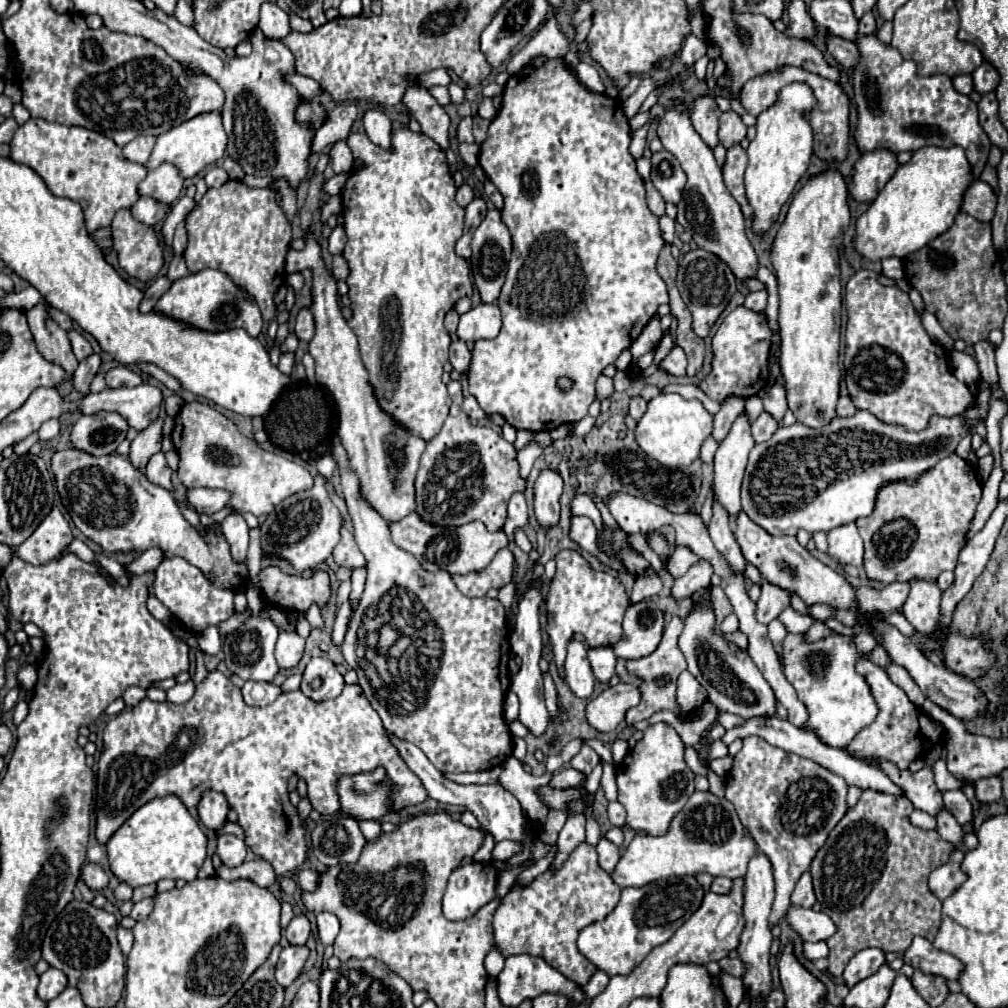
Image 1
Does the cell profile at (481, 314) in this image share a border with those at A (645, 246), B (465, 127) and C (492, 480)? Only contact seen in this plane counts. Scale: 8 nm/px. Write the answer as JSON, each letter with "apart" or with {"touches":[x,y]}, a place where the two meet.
{"A":{"touches":[499,330]},"B":"apart","C":"apart"}

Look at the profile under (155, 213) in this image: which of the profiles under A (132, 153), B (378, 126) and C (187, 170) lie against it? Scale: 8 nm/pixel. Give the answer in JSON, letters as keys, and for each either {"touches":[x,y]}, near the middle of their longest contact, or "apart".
{"A":"apart","B":"apart","C":"apart"}

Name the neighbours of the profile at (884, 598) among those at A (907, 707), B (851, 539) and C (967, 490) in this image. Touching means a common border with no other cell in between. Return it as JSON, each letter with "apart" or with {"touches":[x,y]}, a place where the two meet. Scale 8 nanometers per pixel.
{"A":"apart","B":"apart","C":{"touches":[896,581]}}

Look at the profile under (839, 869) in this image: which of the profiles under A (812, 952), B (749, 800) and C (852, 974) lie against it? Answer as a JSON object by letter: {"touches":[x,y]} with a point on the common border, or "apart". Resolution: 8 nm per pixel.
{"A":{"touches":[827,947]},"B":{"touches":[826,839]},"C":{"touches":[859,951]}}

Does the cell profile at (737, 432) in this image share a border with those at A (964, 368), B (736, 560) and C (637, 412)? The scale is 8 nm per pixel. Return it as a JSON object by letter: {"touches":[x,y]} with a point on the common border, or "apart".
{"A":"apart","B":{"touches":[724,509]},"C":"apart"}

